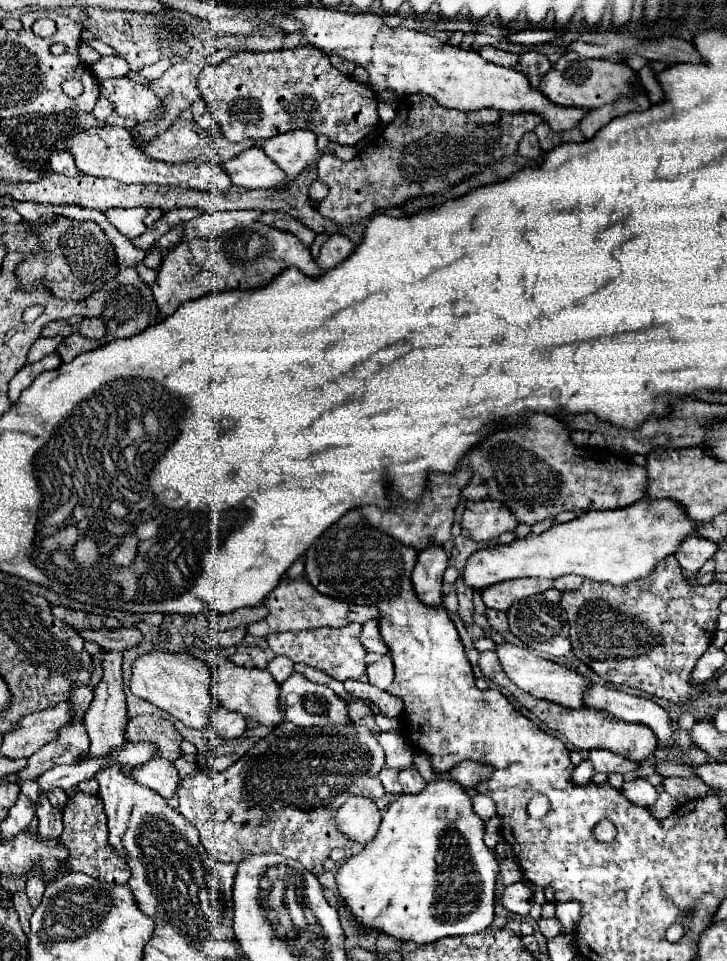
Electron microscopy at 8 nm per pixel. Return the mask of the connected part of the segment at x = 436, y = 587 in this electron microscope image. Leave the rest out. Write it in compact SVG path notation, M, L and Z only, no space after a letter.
M427 545L427 549L419 553L411 577L417 595L425 605L443 605L441 585L447 565L447 553L439 545Z

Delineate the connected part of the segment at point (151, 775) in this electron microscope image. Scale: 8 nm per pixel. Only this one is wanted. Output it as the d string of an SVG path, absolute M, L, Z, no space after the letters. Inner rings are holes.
M153 757L145 765L135 767L131 771L131 777L139 785L145 785L145 787L157 791L165 799L169 799L169 797L175 795L177 781L179 781L177 769L173 767L173 763L165 761L161 757Z

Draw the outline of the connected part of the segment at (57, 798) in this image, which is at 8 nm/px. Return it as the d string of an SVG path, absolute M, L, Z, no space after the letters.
M49 789L47 797L49 797L49 801L51 801L51 805L53 805L55 809L63 811L63 807L65 807L65 803L67 803L67 793L65 793L63 789Z

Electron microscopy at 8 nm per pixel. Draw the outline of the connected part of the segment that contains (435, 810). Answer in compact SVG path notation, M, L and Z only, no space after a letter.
M439 775L437 781L429 783L421 793L417 795L399 795L395 803L389 805L389 809L383 815L381 821L381 829L377 833L377 837L369 843L369 847L365 847L361 853L351 855L339 869L335 875L335 883L337 883L337 893L341 897L341 903L347 907L347 911L351 913L351 917L355 919L357 927L363 929L365 935L369 933L379 933L379 935L389 935L393 939L399 941L413 941L419 945L427 945L433 943L441 937L455 937L455 935L471 935L471 933L479 933L483 929L487 929L493 921L493 905L495 905L495 877L499 873L499 863L495 859L495 851L487 849L487 845L483 843L483 833L485 833L485 823L477 817L477 813L473 811L471 805L471 797L465 793L465 789L451 781L449 775Z

